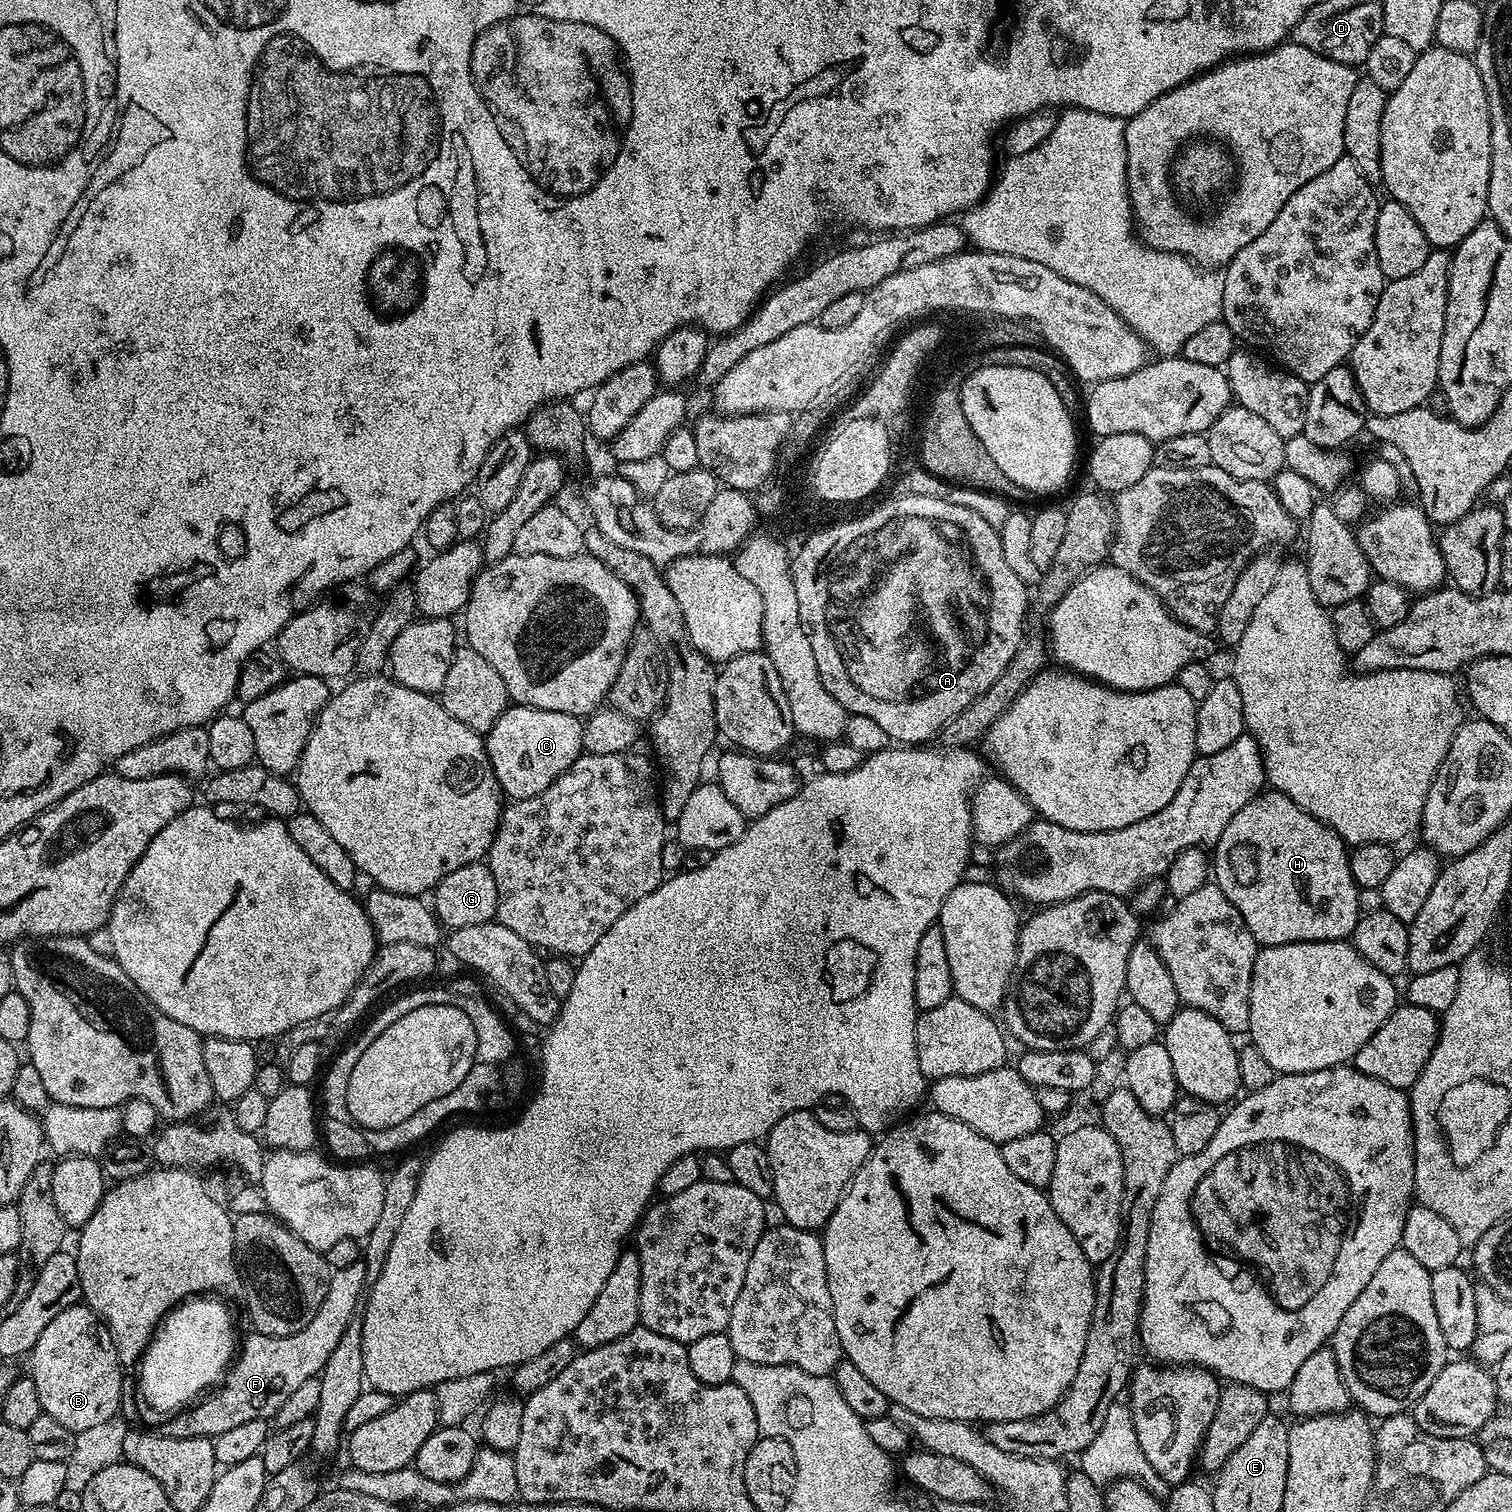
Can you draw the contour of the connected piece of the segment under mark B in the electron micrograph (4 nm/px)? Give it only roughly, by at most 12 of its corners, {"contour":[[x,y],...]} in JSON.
{"contour":[[81,1302],[30,1353],[41,1413],[78,1433],[121,1411],[126,1376]]}

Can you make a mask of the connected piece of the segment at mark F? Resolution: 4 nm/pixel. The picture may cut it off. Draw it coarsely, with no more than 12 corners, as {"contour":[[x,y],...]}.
{"contour":[[366,1266],[332,1273],[298,1334],[243,1337],[219,1387],[164,1435],[215,1438],[275,1417],[357,1319]]}

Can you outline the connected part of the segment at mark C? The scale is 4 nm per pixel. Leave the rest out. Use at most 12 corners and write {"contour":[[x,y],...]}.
{"contour":[[510,706],[486,733],[513,801],[546,790],[583,752],[581,717]]}

